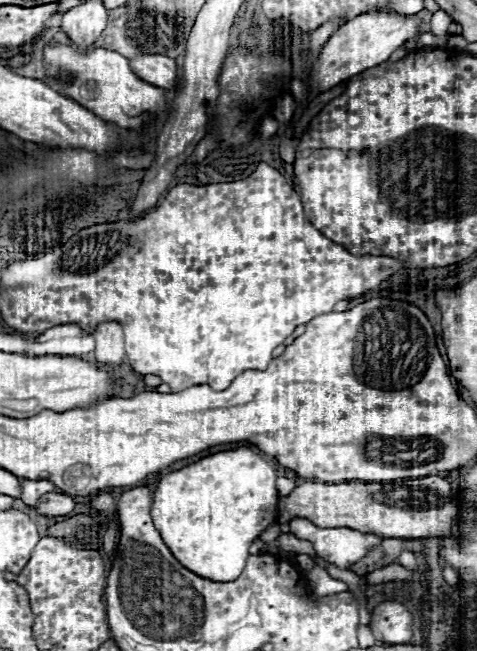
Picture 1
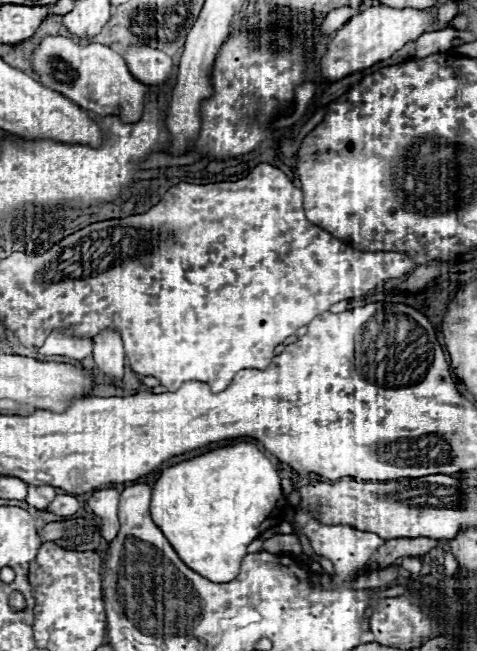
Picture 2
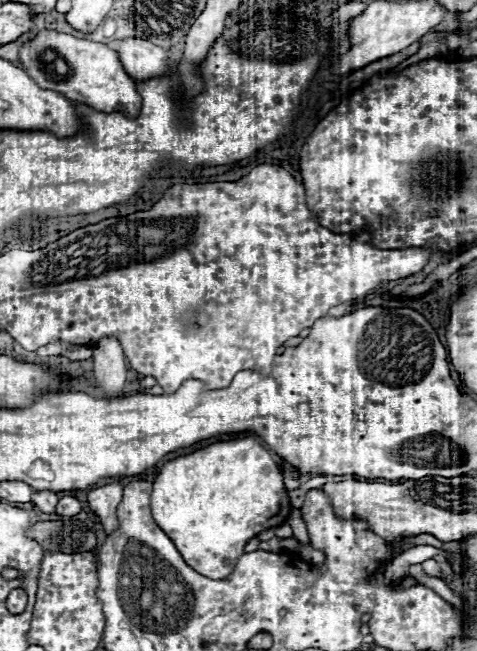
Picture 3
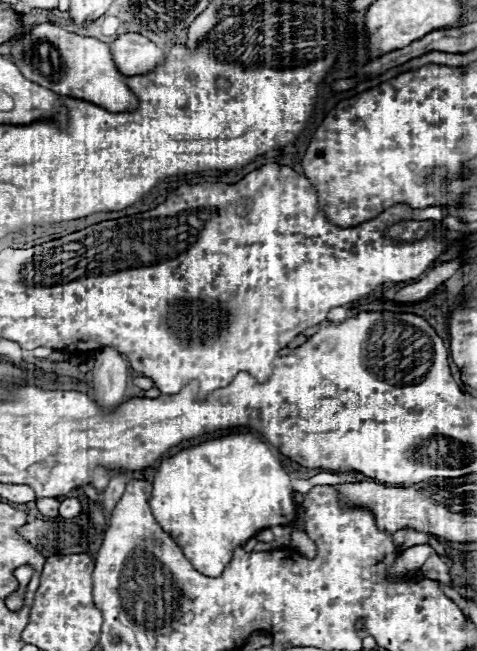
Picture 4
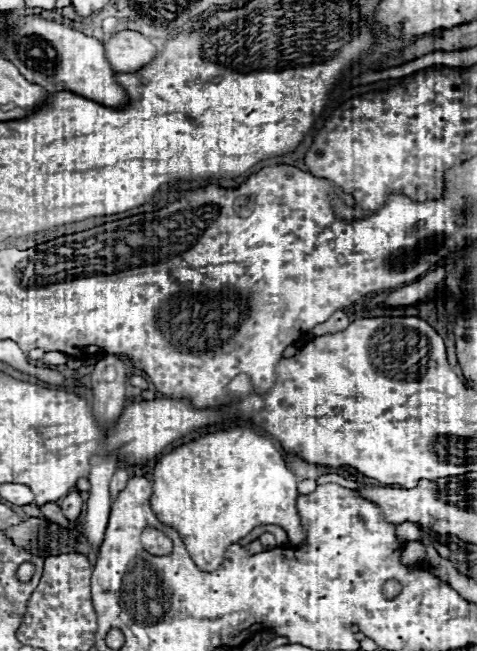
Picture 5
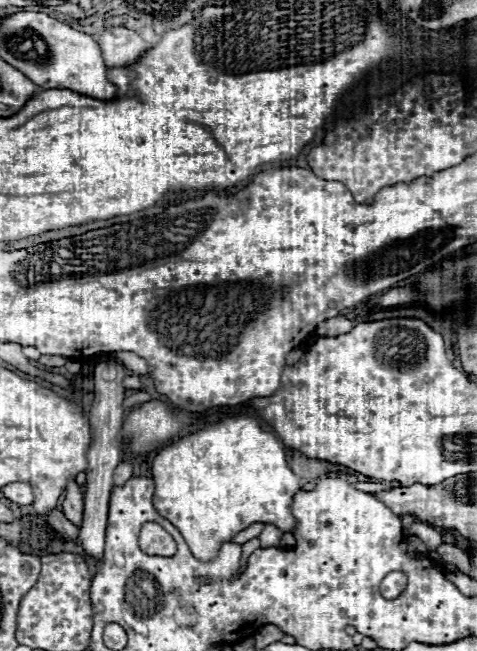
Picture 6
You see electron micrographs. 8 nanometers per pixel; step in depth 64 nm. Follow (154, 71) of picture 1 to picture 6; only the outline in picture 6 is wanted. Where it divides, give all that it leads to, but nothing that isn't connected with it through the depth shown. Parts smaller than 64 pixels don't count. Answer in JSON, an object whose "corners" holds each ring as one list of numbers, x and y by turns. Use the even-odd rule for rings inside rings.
{"corners":[[104,28,96,40,106,66,130,66,130,62,138,62,138,58,150,48,140,34,128,28]]}

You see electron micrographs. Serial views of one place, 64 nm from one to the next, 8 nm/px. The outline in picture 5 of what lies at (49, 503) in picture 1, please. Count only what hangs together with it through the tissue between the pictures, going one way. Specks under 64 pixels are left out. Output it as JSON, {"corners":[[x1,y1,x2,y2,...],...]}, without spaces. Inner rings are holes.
{"corners":[[72,490,66,498,64,498,64,508,62,508,62,512,64,512,64,516,68,518,68,520,76,520,78,516,80,516,80,510,82,510,82,498,80,498,80,494,76,492,76,490]]}

